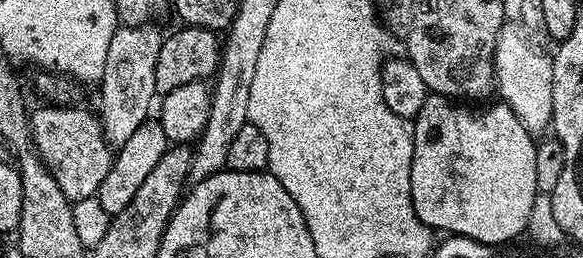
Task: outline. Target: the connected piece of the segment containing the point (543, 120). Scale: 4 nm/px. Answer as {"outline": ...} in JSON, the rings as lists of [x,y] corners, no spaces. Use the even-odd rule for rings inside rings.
{"outline":[[[502,28],[497,37],[496,53],[493,56],[494,78],[497,93],[502,102],[515,111],[515,115],[532,133],[539,133],[550,126],[553,118],[553,63],[552,58],[543,54],[532,42],[520,32],[510,28]]]}

